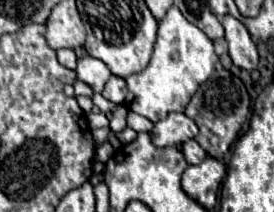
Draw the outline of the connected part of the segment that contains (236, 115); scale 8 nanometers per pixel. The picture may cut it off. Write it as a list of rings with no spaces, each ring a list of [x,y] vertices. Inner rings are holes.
[[[218,68],[200,88],[198,92],[192,96],[190,104],[186,106],[186,114],[190,118],[194,118],[194,122],[198,124],[198,136],[196,140],[200,142],[200,146],[204,146],[204,150],[222,160],[222,156],[230,150],[232,142],[238,138],[238,132],[246,120],[250,112],[250,96],[242,84],[242,80],[238,76],[234,76],[232,72]]]

